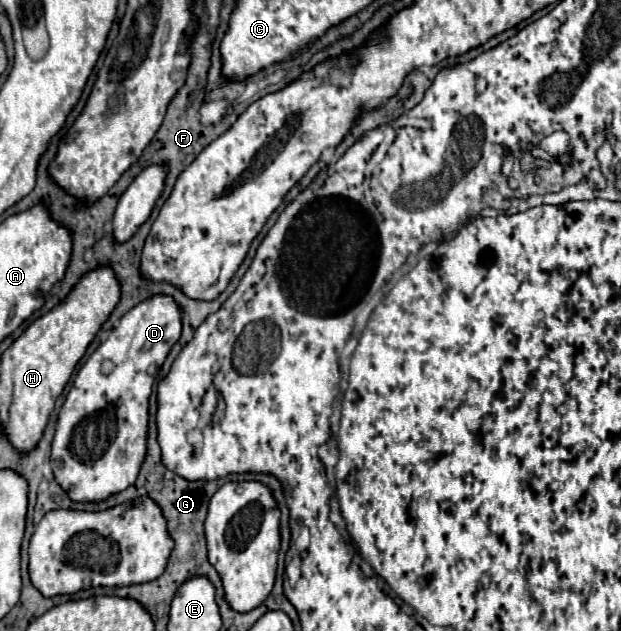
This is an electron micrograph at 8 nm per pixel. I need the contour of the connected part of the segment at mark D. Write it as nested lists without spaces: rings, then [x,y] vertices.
[[[157,295],[151,297],[131,311],[127,311],[119,325],[111,331],[107,341],[97,347],[97,351],[79,369],[77,379],[59,411],[57,431],[53,439],[53,475],[55,481],[67,491],[69,499],[75,503],[101,503],[113,493],[125,491],[135,483],[139,467],[145,459],[147,443],[147,419],[149,419],[149,397],[153,391],[153,379],[147,379],[147,369],[151,365],[161,365],[169,349],[181,337],[181,311],[171,297]]]

